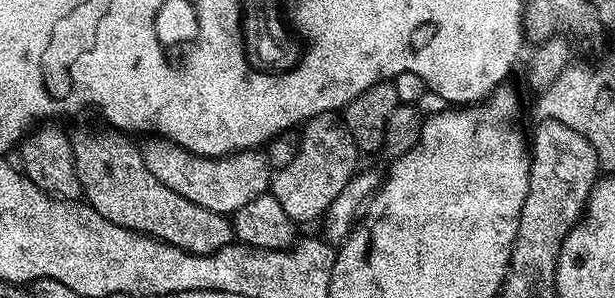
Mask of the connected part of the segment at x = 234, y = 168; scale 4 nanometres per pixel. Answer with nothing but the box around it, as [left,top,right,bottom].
[140,137,272,217]

